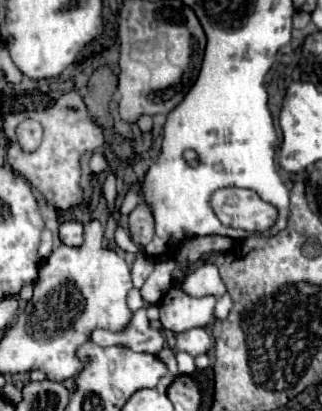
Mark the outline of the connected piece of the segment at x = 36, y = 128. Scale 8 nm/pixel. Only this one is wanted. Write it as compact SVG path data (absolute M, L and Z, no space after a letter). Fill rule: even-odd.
M27 119L17 127L17 137L19 137L19 143L25 151L35 151L39 147L41 133L43 133L41 125L33 119Z

